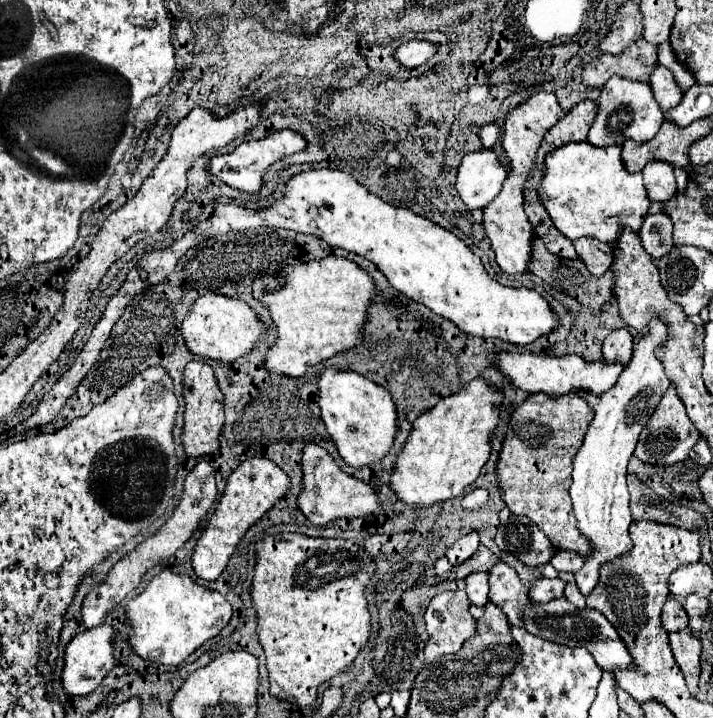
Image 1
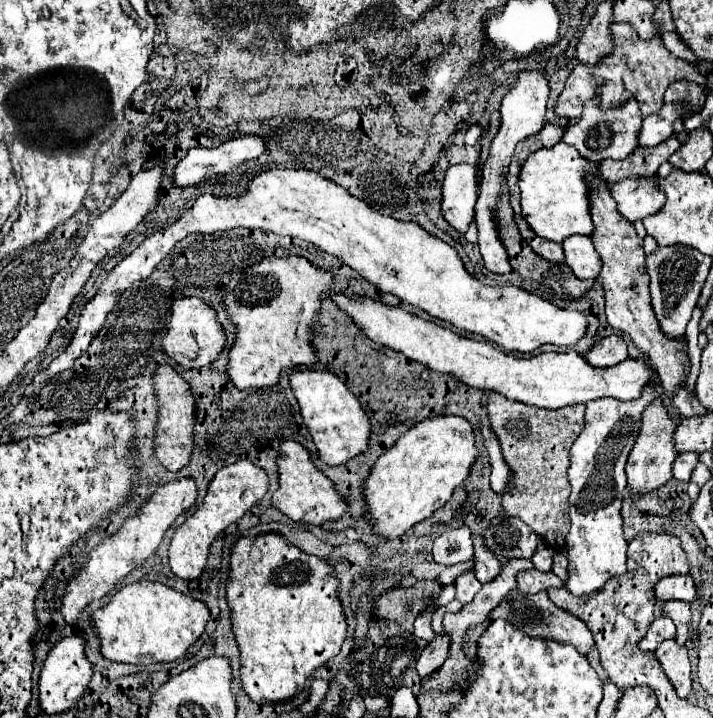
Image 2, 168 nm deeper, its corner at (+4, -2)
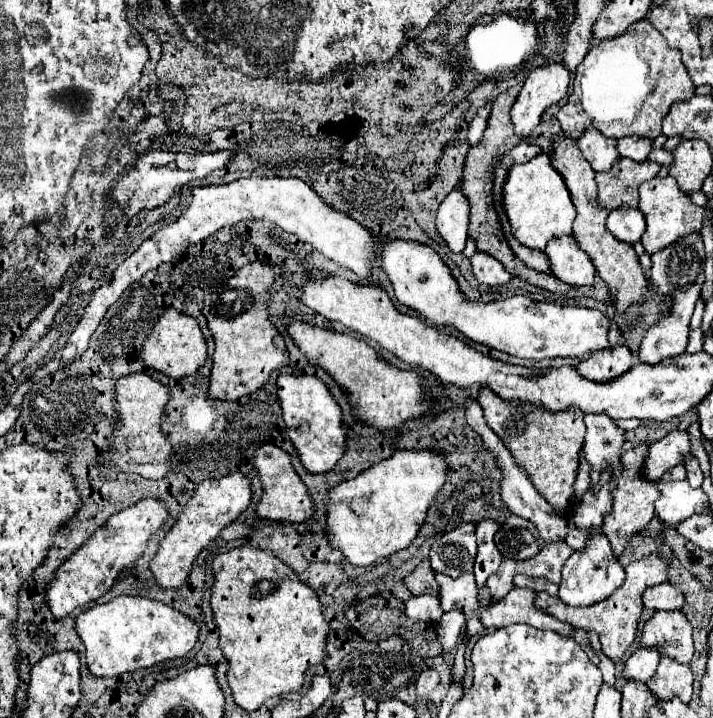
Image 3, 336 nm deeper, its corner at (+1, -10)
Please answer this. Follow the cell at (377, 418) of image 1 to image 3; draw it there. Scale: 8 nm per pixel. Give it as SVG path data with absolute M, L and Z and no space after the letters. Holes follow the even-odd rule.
M280 374L276 378L278 404L286 424L286 434L292 440L302 466L312 474L330 472L346 450L346 432L342 428L342 412L330 390L316 376Z

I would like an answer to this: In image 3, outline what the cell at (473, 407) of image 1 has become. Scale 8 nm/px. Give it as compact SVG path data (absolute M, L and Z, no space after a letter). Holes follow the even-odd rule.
M398 450L352 480L328 490L326 538L352 566L370 566L380 558L408 548L416 538L434 494L442 488L446 466L428 450Z

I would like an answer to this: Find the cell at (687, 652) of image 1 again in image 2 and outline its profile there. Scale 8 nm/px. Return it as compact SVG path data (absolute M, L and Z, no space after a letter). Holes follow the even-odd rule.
M665 640L655 650L655 656L659 658L667 678L675 686L675 692L679 698L687 698L691 690L691 662L687 656L687 648L679 646L675 640Z

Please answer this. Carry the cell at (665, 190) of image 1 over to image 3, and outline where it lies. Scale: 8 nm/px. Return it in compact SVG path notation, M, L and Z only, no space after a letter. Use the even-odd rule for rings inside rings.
M622 208L622 210L612 210L606 218L606 230L620 242L626 242L630 246L634 246L640 236L644 234L646 222L642 218L640 210L630 210L630 208Z

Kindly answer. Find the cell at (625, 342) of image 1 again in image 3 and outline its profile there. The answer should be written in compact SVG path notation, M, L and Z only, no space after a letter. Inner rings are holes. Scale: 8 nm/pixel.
M614 346L612 350L592 352L576 366L576 372L592 382L612 382L632 368L632 352L628 346Z

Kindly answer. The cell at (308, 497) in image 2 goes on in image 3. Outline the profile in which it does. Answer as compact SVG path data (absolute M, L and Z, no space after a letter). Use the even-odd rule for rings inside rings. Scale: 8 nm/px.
M262 444L256 452L254 452L254 462L252 462L260 482L262 482L262 498L256 504L256 514L258 518L264 520L274 520L274 522L306 522L308 518L312 518L312 498L306 492L306 486L302 484L302 480L296 476L290 456L274 446L274 444Z

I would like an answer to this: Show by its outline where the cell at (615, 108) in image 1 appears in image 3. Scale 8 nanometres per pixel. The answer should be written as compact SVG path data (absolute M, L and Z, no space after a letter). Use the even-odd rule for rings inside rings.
M586 130L586 134L576 140L584 158L596 172L606 172L618 160L618 152L614 148L614 138L606 138L598 134L598 130Z

